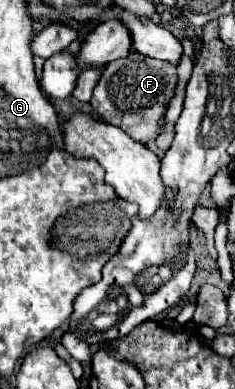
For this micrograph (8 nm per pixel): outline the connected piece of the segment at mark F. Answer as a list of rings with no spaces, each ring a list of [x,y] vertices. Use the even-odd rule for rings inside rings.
[[[130,52],[126,58],[110,62],[106,66],[90,100],[92,110],[96,110],[100,120],[120,126],[134,140],[148,142],[150,138],[156,136],[166,106],[174,96],[176,78],[178,78],[176,68],[168,66],[168,62],[158,62],[138,52]]]

